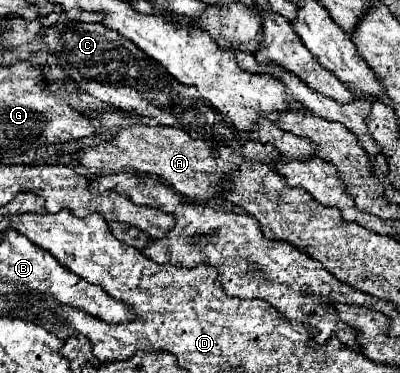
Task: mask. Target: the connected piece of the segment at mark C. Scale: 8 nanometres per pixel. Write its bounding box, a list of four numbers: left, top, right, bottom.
[42,19,316,159]

